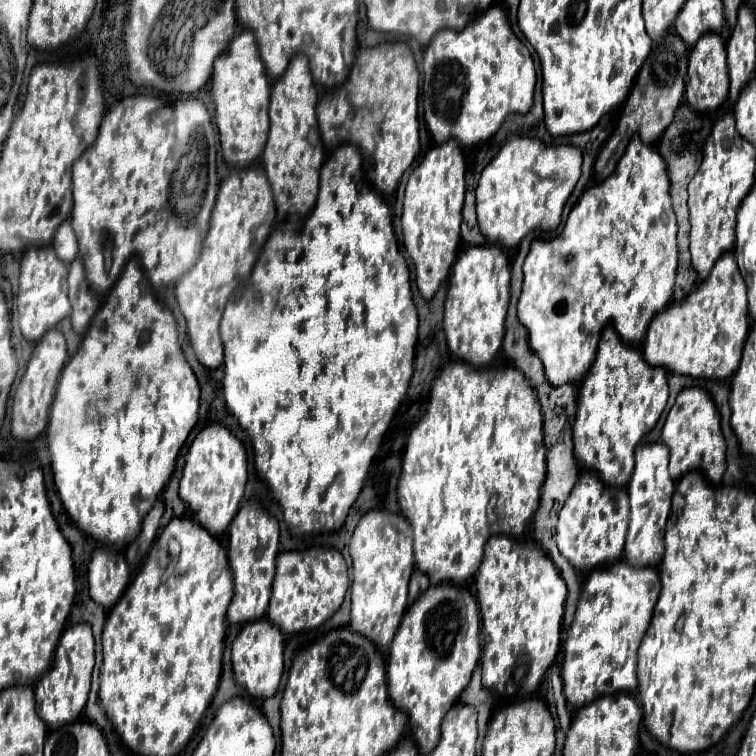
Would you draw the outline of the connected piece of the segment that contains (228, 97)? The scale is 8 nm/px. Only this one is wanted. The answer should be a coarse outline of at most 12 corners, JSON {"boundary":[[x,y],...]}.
{"boundary":[[239,31],[215,59],[211,95],[223,159],[263,153],[271,83]]}

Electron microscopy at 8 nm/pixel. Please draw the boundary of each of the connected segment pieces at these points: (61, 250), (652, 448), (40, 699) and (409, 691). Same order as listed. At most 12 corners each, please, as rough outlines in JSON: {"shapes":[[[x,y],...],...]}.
{"shapes":[[[71,221],[61,223],[53,241],[57,257],[71,263],[77,257],[77,237]],[[663,443],[635,447],[625,559],[657,567],[675,481]],[[77,623],[59,639],[35,683],[49,729],[81,715],[91,689],[95,643]],[[453,583],[409,605],[391,701],[421,753],[481,655],[477,601]]]}

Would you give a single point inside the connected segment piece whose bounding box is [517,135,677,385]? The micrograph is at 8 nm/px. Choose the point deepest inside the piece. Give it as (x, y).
(617, 254)

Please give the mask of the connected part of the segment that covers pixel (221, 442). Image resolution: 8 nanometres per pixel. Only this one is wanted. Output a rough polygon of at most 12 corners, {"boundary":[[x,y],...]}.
{"boundary":[[221,423],[189,447],[179,497],[213,535],[239,511],[247,453]]}

